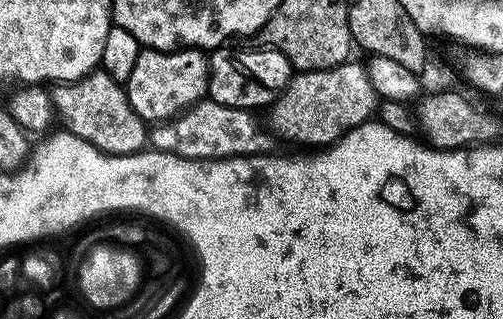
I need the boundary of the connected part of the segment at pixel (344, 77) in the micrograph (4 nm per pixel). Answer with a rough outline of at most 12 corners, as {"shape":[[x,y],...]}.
{"shape":[[365,66],[299,71],[269,108],[322,149],[379,110]]}

